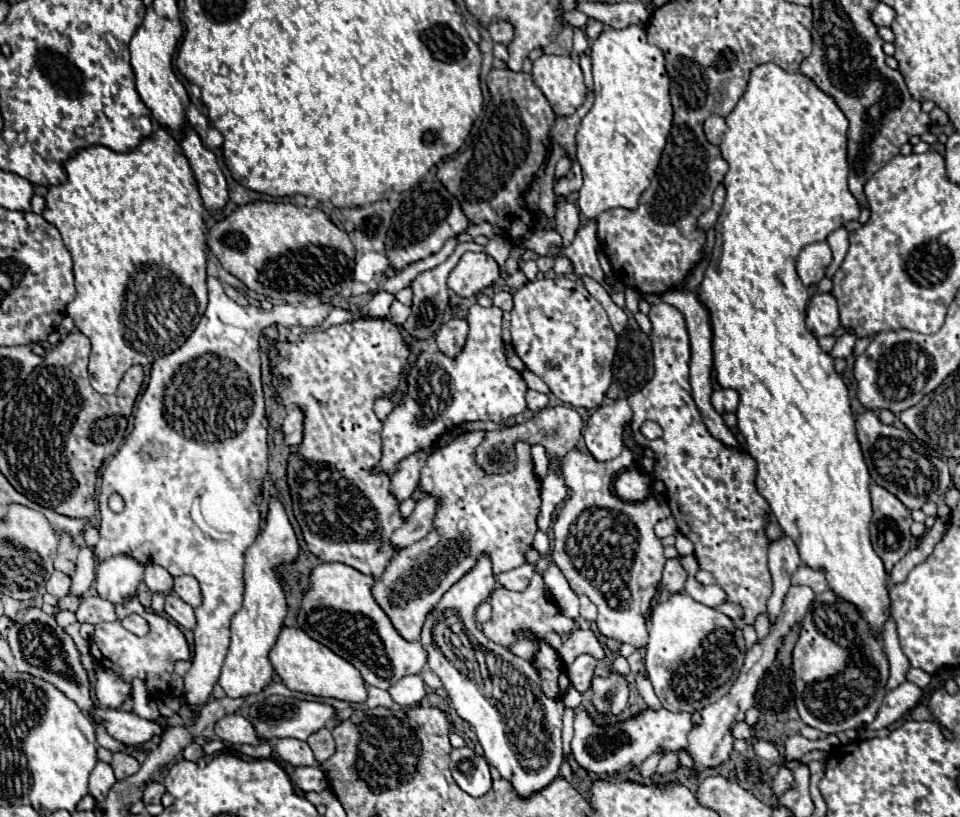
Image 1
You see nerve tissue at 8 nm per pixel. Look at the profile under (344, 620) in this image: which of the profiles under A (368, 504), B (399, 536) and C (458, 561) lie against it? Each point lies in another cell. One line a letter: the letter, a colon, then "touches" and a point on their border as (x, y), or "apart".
A: touches (350, 566)
B: apart
C: touches (388, 616)

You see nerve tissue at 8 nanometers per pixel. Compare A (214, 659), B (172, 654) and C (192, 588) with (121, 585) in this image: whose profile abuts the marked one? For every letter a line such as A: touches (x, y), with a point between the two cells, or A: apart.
A: touches (126, 555)
B: touches (125, 600)
C: apart

